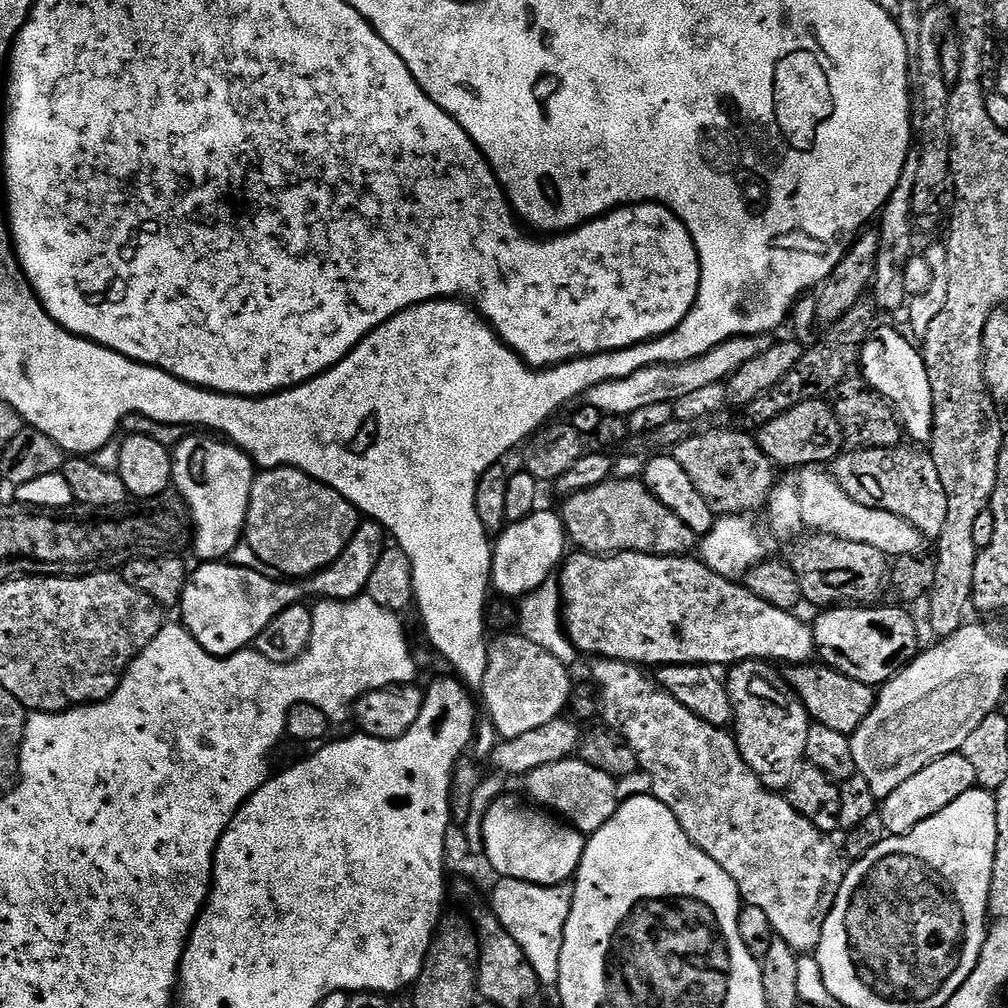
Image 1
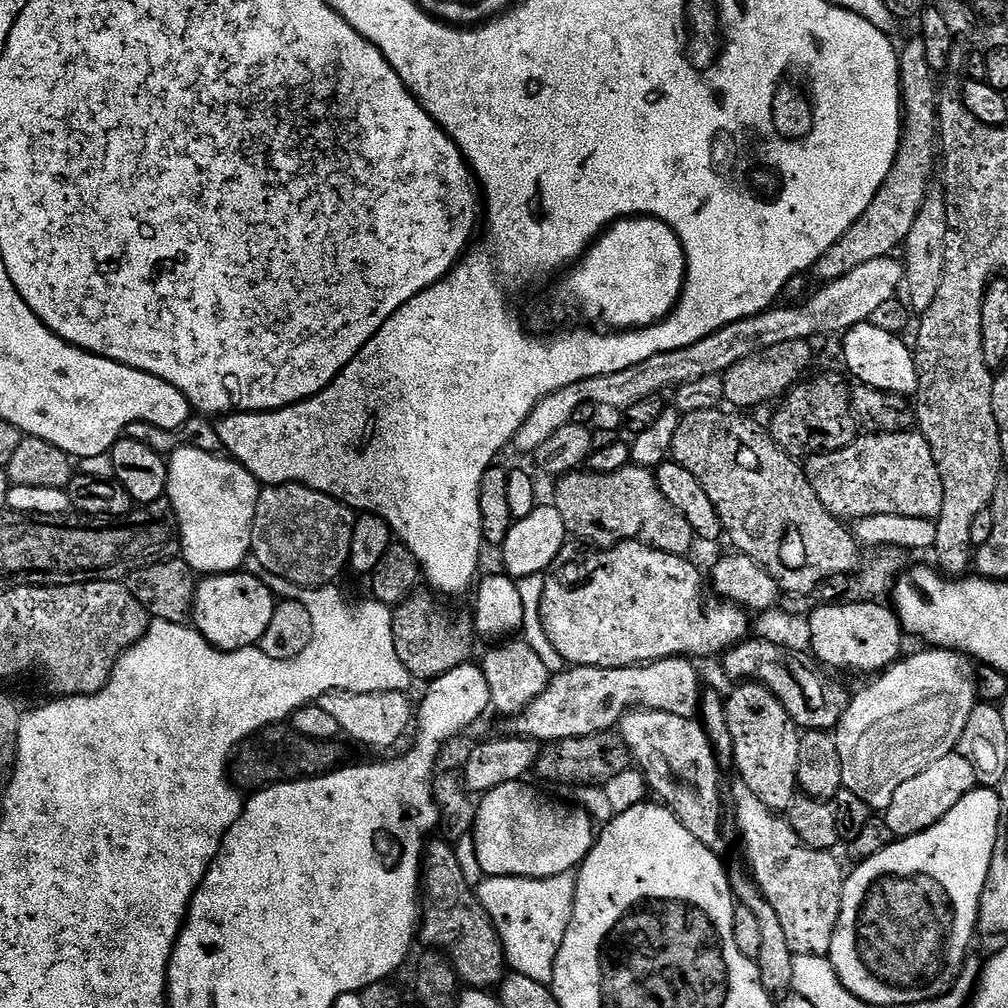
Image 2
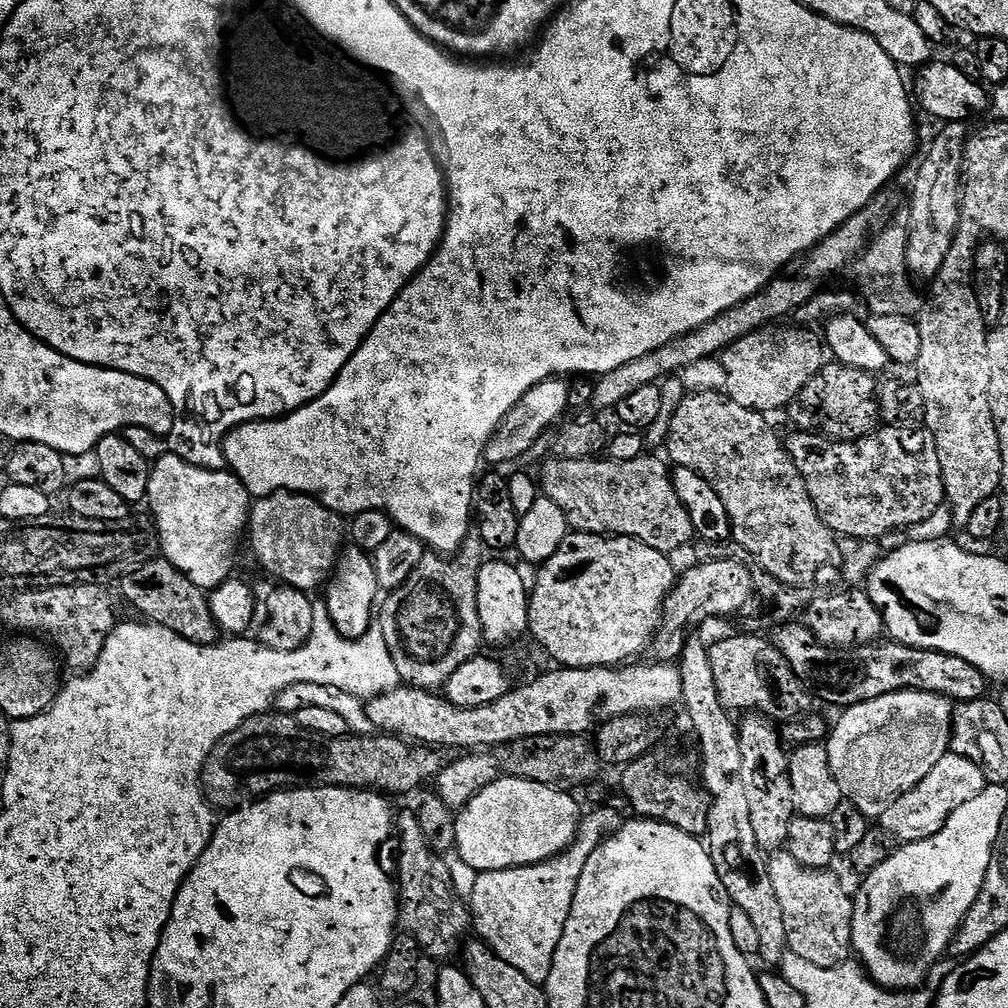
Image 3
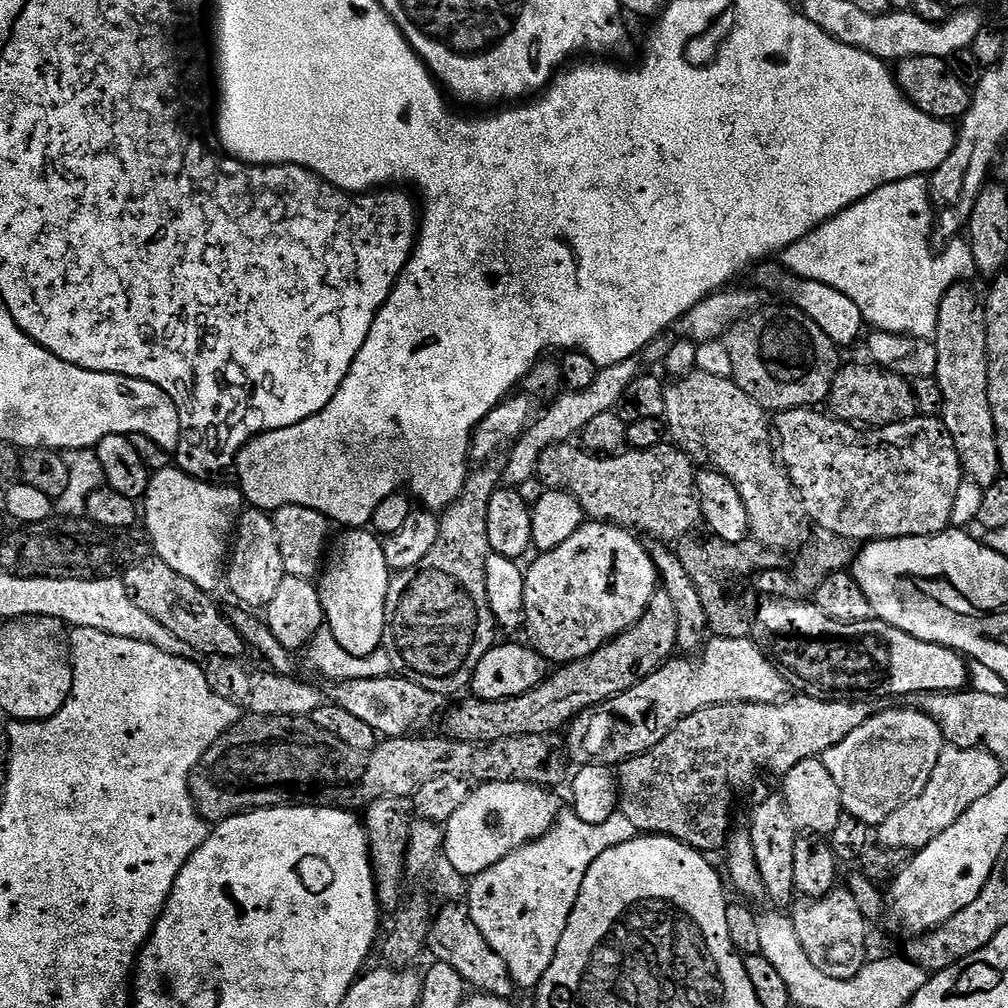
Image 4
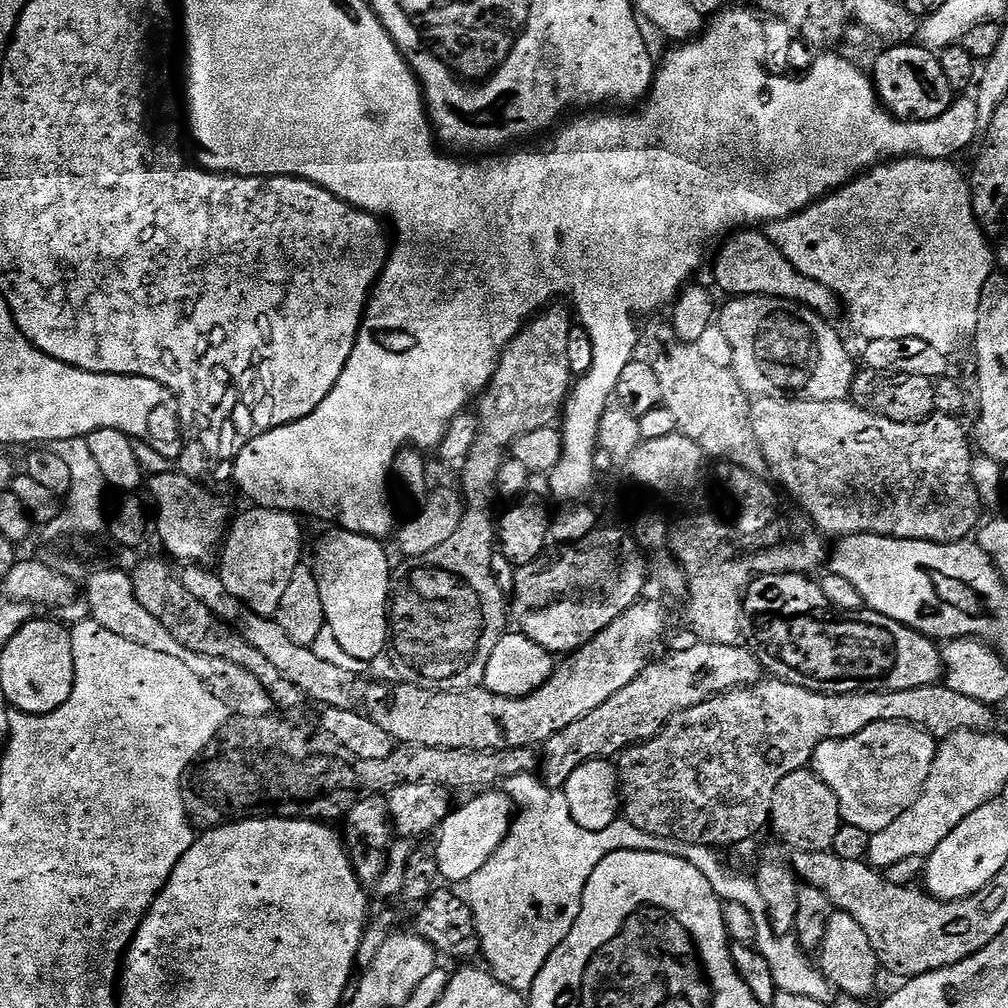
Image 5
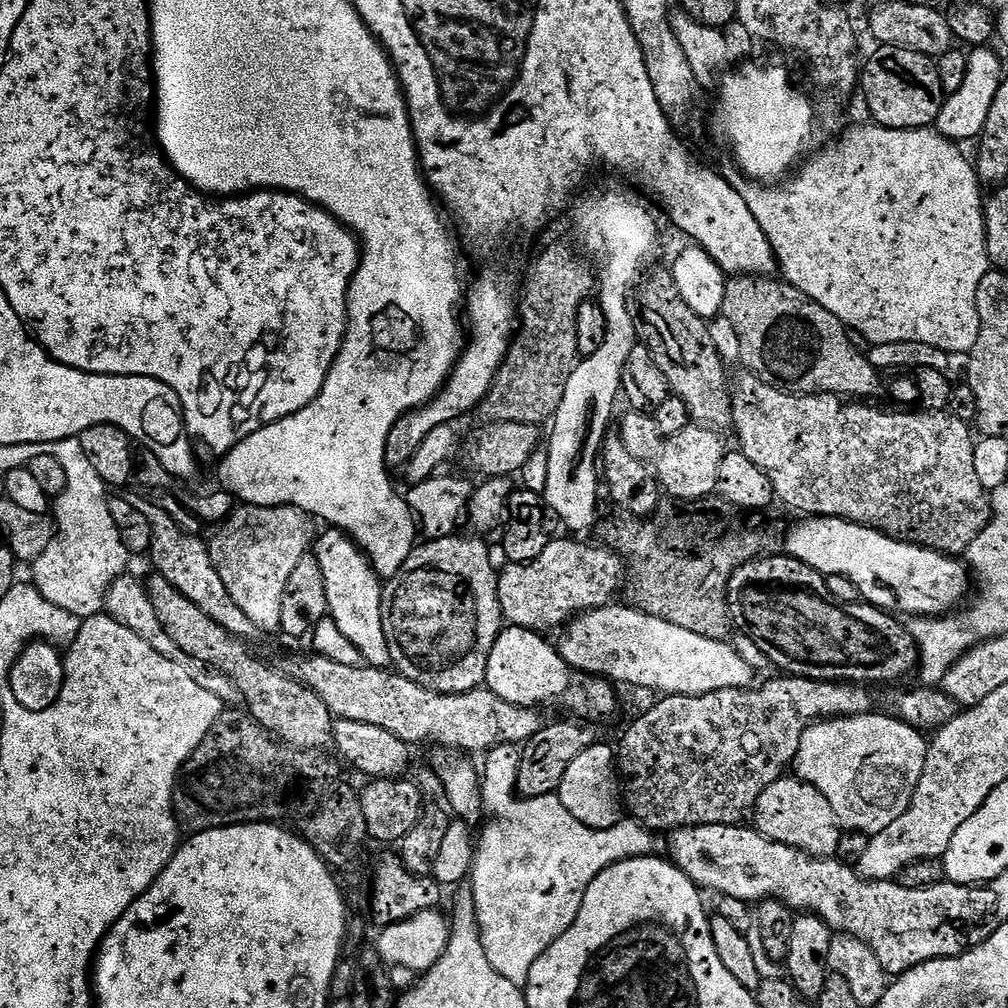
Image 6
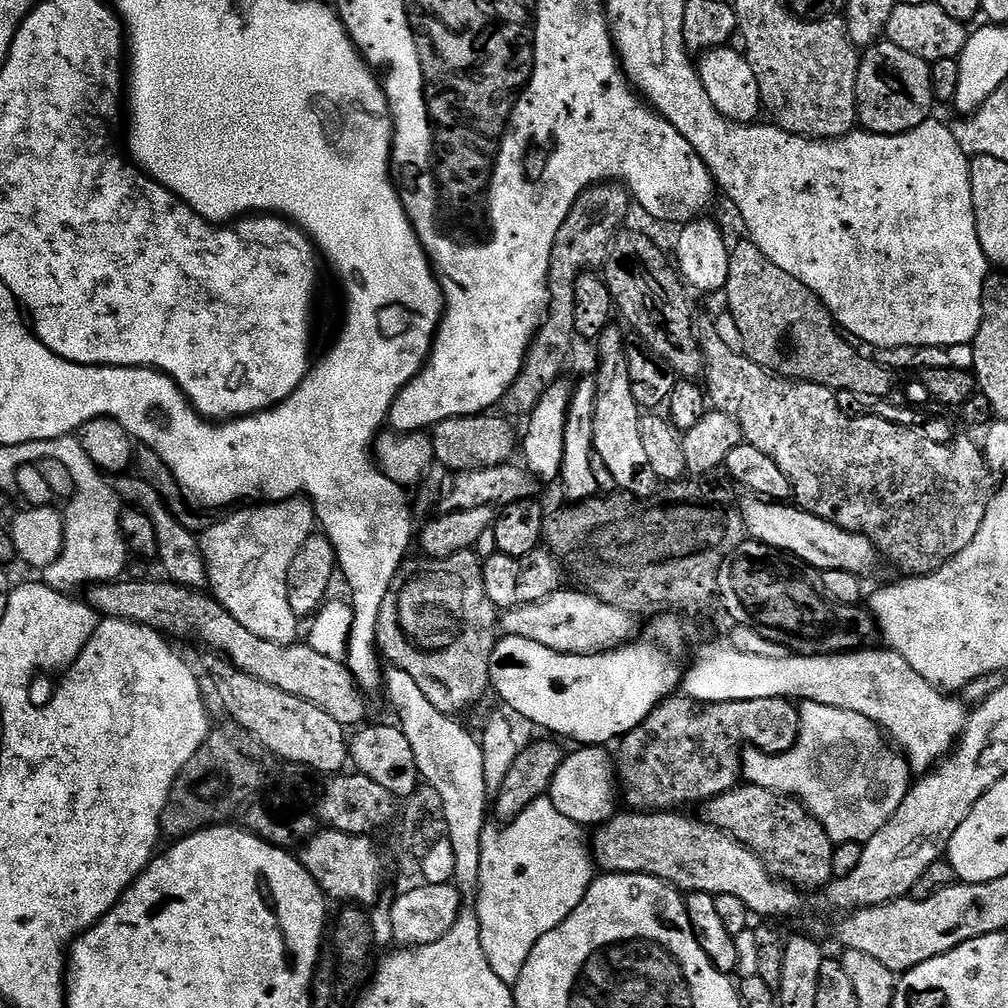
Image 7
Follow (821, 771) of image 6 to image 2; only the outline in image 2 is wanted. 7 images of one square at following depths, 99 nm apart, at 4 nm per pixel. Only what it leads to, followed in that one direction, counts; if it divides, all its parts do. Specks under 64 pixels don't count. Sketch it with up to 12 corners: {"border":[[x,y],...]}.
{"border":[[932,646],[849,699],[842,785],[869,809],[957,751],[969,661]]}

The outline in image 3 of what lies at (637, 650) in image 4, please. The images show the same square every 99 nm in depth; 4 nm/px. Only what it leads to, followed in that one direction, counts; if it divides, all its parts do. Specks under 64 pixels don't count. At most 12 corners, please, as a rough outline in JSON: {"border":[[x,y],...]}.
{"border":[[705,560],[679,573],[650,645],[655,663],[679,661],[711,616],[754,600],[752,568]]}

